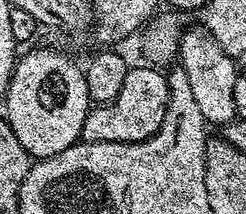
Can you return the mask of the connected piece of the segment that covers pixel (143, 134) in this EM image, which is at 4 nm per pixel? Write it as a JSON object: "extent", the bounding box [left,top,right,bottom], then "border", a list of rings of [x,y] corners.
{"extent":[82,64,169,142],"border":[[[151,64],[132,65],[128,69],[121,92],[113,100],[92,105],[85,116],[82,141],[85,142],[140,142],[153,136],[161,128],[169,104],[169,84],[162,69]]]}

